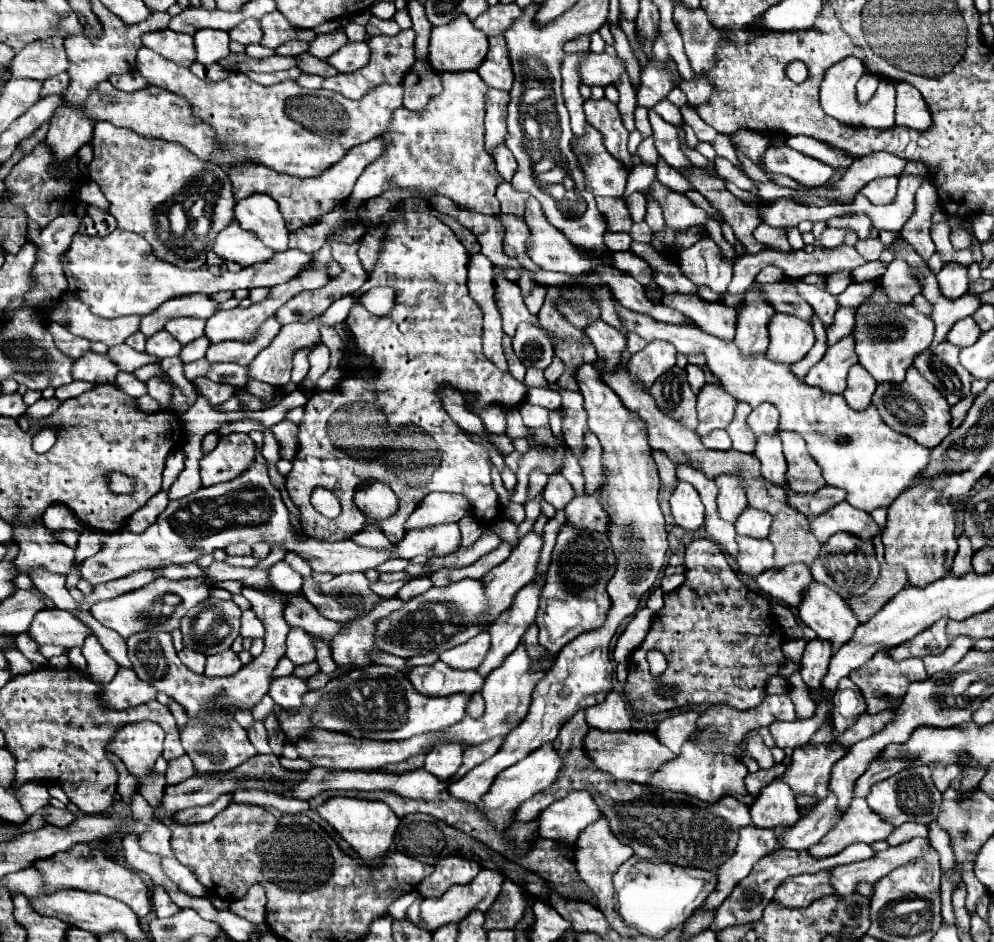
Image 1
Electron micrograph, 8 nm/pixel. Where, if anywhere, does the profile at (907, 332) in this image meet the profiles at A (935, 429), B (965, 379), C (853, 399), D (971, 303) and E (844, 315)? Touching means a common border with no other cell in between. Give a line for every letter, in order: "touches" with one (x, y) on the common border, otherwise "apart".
A: touches (897, 382)
B: touches (920, 352)
C: touches (868, 372)
D: touches (933, 330)
E: touches (854, 321)

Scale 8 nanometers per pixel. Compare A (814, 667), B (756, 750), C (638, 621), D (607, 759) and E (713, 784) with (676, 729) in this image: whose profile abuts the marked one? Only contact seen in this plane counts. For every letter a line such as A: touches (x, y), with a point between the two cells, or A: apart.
A: apart
B: apart
C: apart
D: touches (664, 744)
E: touches (681, 747)

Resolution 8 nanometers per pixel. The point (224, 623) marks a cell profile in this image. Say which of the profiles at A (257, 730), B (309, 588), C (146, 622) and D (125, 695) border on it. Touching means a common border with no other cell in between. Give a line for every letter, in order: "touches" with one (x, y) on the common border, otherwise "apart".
A: apart
B: apart
C: touches (189, 609)
D: apart

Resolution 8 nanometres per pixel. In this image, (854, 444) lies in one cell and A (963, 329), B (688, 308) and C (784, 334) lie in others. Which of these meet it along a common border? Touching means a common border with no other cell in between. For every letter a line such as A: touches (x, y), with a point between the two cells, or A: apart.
A: apart
B: touches (713, 335)
C: touches (776, 360)

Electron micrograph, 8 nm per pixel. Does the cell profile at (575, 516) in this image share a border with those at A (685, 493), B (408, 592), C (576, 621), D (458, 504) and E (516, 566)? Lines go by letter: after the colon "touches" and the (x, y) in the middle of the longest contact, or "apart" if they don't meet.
A: apart
B: apart
C: touches (585, 528)
D: apart
E: apart

